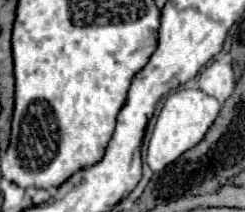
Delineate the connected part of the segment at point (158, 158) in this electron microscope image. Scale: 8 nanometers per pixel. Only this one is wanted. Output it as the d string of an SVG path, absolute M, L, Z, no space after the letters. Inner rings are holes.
M184 88L170 94L158 114L158 120L156 120L156 126L148 144L148 156L146 156L148 166L154 172L160 172L178 156L182 156L186 150L194 148L204 138L204 134L216 120L218 112L220 112L220 102L204 94L200 88Z

